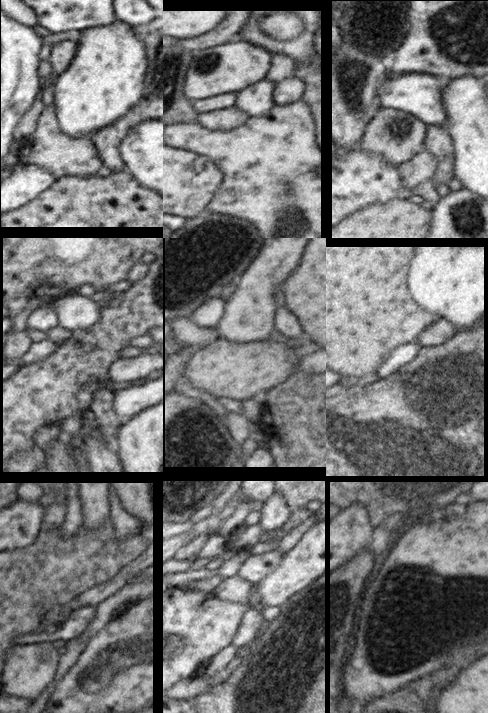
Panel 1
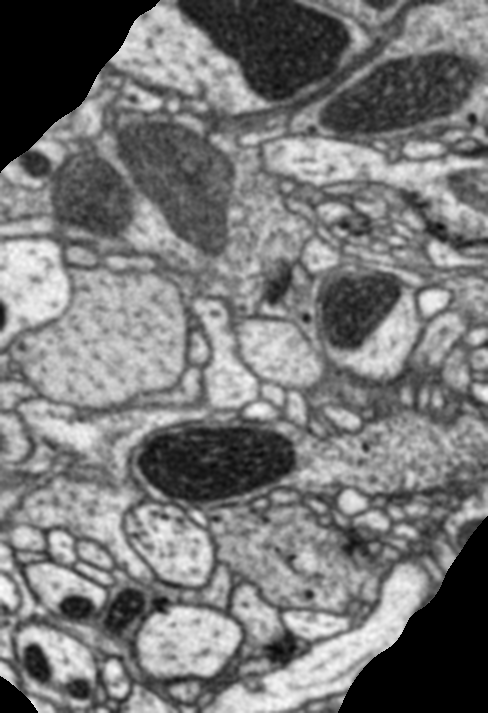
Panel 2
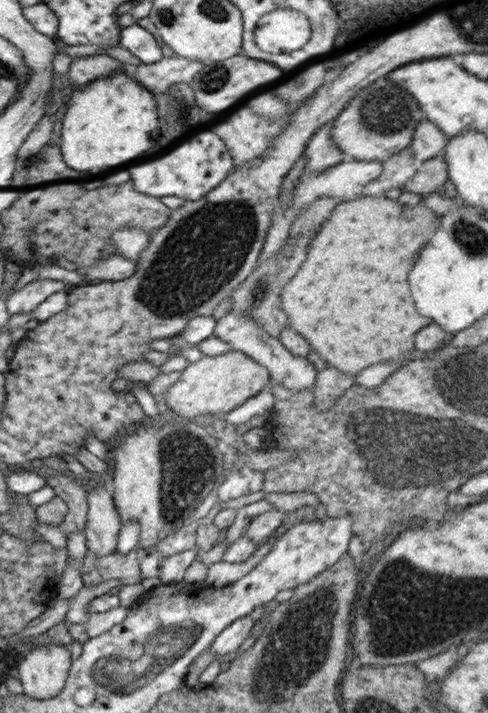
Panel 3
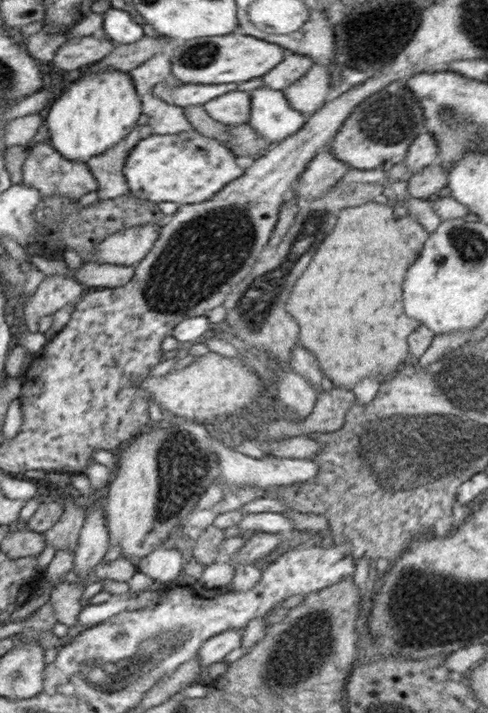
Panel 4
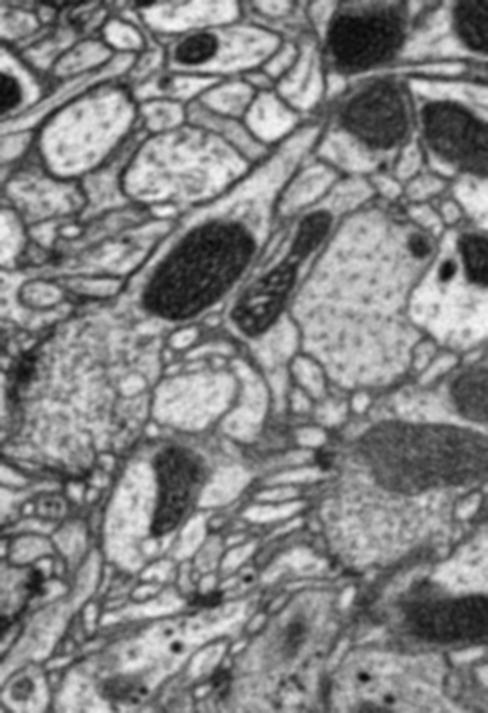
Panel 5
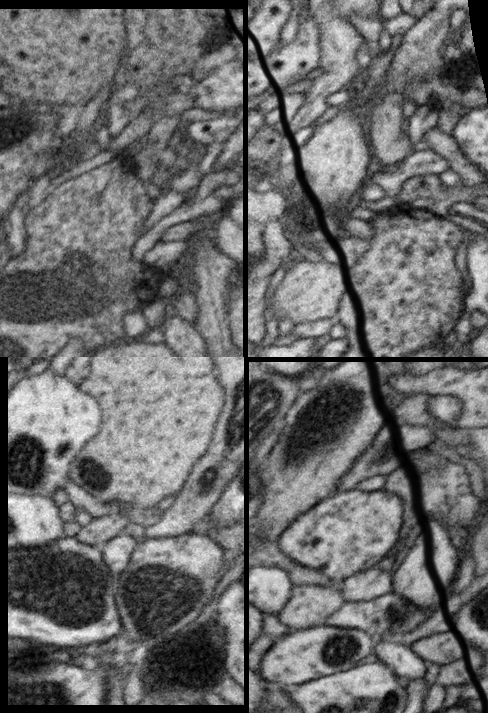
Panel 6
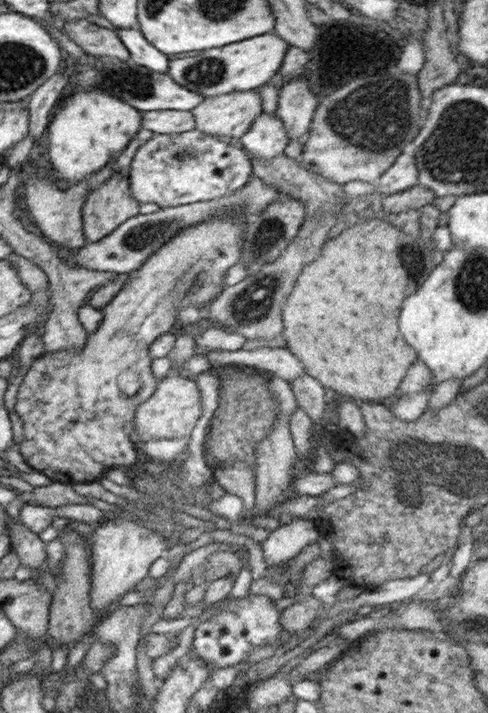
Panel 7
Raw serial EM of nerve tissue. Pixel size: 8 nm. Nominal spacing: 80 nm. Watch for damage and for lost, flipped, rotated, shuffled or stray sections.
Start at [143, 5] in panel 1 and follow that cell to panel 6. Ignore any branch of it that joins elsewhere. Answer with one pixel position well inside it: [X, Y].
[405, 662]

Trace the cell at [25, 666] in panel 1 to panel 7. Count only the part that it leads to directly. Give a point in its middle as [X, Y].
[22, 699]

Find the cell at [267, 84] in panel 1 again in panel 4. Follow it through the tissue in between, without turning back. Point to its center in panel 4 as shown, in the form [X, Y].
[272, 118]

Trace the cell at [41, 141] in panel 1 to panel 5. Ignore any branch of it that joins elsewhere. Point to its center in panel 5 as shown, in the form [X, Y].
[39, 198]

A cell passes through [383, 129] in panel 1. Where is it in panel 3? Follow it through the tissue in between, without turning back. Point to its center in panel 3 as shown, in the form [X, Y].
[383, 118]

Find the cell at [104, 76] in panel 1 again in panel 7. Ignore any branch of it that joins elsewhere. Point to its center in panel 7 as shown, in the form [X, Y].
[94, 125]

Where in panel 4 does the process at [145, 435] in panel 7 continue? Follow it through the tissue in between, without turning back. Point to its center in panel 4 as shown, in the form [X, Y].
[218, 385]

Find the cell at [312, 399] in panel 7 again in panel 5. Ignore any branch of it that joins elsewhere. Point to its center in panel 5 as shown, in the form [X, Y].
[305, 373]

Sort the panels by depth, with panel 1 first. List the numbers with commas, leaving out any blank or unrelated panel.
1, 2, 3, 4, 5, 6, 7

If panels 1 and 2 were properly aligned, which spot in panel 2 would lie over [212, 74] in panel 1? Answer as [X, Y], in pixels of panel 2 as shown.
[76, 595]

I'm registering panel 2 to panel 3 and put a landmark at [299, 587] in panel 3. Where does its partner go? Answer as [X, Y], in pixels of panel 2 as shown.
[356, 137]

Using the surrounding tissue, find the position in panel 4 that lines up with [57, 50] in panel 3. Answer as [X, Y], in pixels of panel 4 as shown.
[40, 42]

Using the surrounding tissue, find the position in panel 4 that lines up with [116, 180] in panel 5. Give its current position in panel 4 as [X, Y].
[119, 173]

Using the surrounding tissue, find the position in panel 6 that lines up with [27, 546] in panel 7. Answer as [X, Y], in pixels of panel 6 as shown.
[433, 136]

